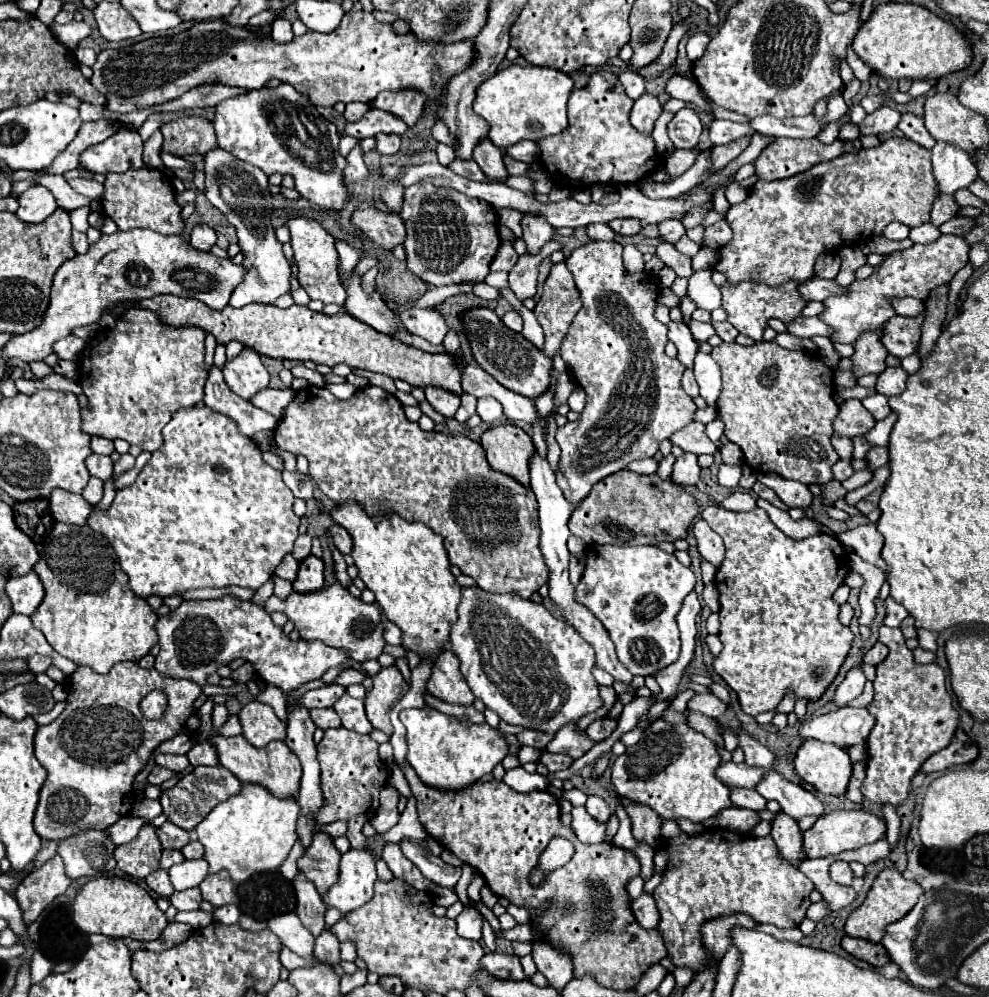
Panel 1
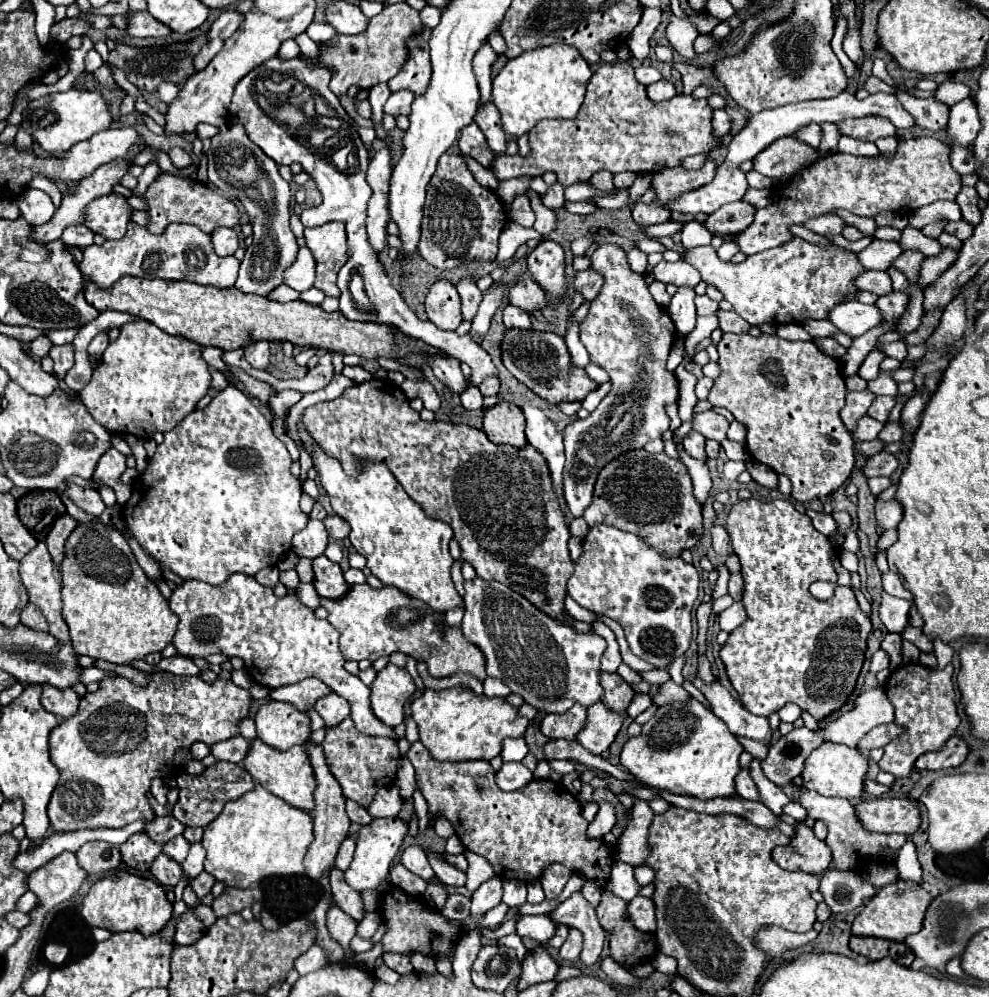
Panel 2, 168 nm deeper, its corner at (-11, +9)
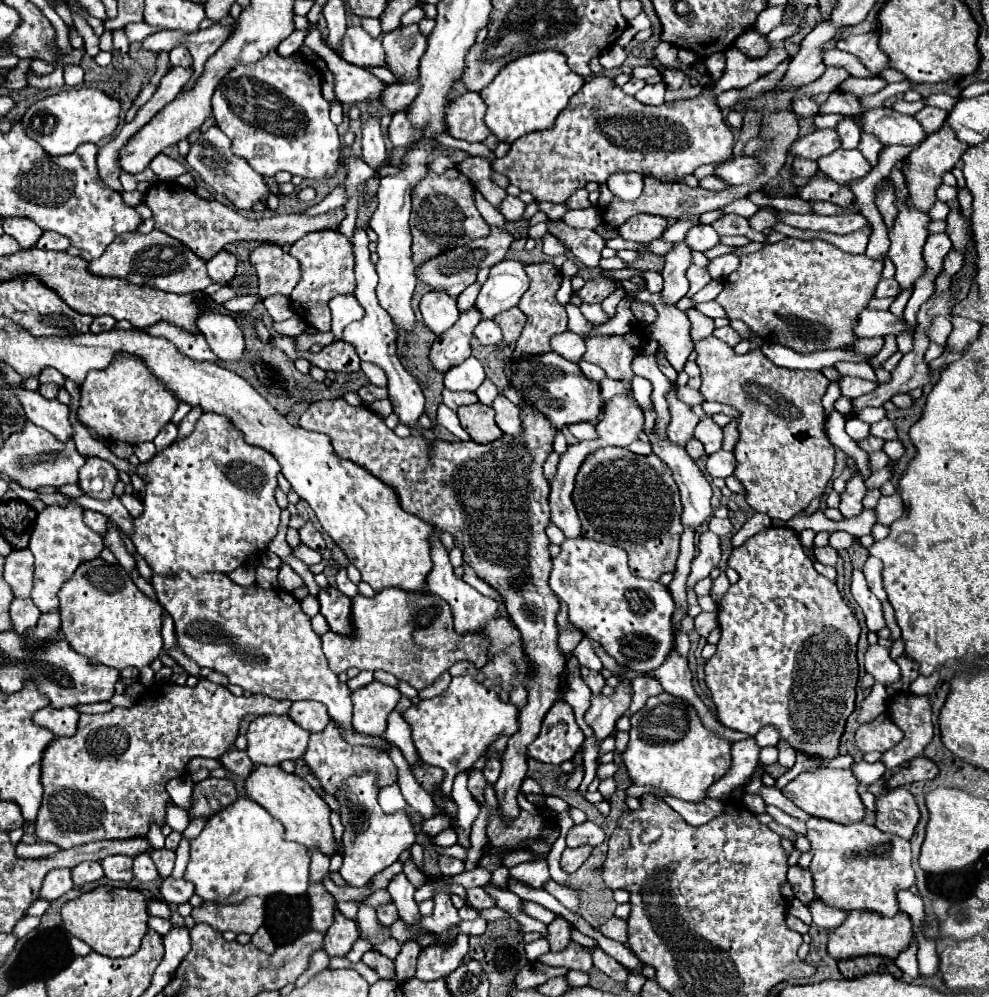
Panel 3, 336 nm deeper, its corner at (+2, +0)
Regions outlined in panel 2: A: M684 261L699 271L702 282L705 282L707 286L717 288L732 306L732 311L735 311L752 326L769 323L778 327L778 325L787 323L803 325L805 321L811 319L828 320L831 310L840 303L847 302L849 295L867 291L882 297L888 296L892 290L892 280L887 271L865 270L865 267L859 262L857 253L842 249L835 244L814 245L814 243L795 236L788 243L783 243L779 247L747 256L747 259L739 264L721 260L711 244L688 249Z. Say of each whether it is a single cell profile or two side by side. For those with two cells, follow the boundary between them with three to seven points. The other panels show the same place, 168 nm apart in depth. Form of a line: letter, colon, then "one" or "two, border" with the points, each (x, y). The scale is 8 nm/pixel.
A: two, border (865, 272), (853, 281), (860, 290)

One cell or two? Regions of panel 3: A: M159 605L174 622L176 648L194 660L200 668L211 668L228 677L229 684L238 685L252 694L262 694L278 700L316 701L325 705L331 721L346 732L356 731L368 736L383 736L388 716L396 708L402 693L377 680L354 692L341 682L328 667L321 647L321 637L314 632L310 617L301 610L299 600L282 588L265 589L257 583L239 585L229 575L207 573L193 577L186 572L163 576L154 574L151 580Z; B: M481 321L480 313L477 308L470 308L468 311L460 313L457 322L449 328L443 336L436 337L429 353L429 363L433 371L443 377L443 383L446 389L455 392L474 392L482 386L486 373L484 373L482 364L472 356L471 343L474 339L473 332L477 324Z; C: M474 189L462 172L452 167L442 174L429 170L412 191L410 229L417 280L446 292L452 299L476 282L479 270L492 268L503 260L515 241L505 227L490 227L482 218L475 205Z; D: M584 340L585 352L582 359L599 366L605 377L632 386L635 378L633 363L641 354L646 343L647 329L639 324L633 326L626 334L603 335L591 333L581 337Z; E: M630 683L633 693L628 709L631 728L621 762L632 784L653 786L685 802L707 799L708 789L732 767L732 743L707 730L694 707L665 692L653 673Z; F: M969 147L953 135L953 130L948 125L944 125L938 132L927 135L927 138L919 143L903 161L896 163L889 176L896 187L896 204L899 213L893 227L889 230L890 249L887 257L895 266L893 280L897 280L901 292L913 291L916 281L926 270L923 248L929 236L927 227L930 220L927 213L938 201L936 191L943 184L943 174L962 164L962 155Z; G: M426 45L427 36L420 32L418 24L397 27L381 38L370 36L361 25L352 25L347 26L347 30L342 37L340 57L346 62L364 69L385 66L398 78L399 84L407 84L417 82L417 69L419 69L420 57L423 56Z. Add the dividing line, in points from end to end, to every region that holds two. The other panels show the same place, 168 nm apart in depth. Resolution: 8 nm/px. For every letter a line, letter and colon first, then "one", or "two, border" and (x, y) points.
A: two, border (353, 692), (351, 694), (351, 724), (354, 730)
B: two, border (471, 356), (453, 366), (443, 377)
C: two, border (491, 227), (486, 235), (449, 251), (439, 253), (417, 267)
D: one
E: two, border (664, 691), (650, 697), (643, 706), (630, 716)
F: two, border (903, 161), (900, 172), (904, 179), (905, 205), (911, 210), (926, 213)
G: two, border (380, 38), (384, 52), (385, 66)

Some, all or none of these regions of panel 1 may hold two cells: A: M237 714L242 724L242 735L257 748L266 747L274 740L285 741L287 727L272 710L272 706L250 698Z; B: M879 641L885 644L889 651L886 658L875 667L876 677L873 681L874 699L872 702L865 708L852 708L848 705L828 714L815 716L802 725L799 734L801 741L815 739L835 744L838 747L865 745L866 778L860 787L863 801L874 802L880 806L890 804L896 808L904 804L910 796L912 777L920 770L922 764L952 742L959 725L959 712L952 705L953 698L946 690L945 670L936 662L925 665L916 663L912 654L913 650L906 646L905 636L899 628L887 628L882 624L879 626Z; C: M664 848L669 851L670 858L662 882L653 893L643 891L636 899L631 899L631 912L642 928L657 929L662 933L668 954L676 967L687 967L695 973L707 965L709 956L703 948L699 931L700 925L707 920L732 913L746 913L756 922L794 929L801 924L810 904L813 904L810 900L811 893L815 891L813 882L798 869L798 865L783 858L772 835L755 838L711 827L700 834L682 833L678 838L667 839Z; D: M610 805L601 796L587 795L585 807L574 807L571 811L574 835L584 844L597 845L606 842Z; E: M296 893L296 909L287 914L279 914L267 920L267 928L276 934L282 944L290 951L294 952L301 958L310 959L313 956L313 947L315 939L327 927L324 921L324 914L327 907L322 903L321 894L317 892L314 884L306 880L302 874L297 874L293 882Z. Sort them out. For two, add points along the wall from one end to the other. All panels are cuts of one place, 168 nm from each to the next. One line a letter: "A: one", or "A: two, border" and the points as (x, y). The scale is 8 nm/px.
A: one
B: two, border (865, 707), (874, 718), (874, 723), (867, 735), (865, 744)
C: two, border (652, 893), (652, 898), (659, 912), (657, 928)
D: two, border (585, 807), (591, 816), (605, 823)
E: two, border (295, 911), (299, 921), (314, 939)

